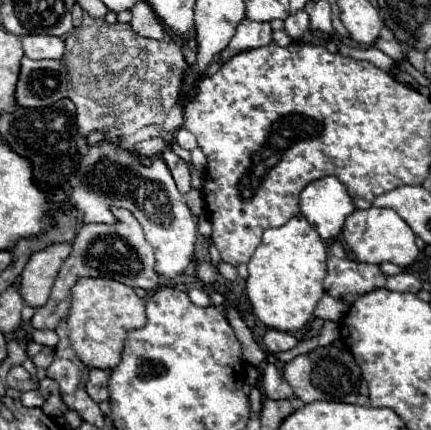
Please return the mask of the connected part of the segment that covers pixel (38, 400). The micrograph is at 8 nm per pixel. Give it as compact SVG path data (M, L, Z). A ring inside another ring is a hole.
M30 390L30 392L24 392L22 394L22 404L28 406L28 408L40 408L44 404L44 396L38 392L38 390Z

